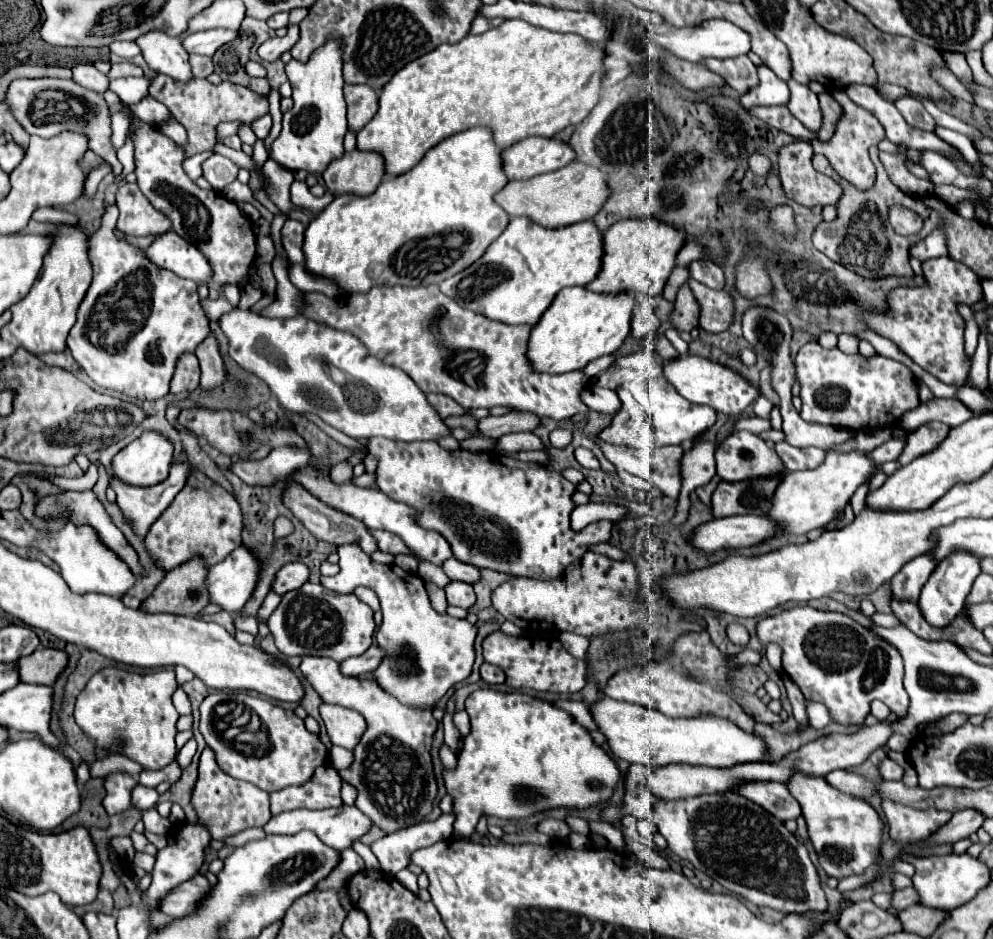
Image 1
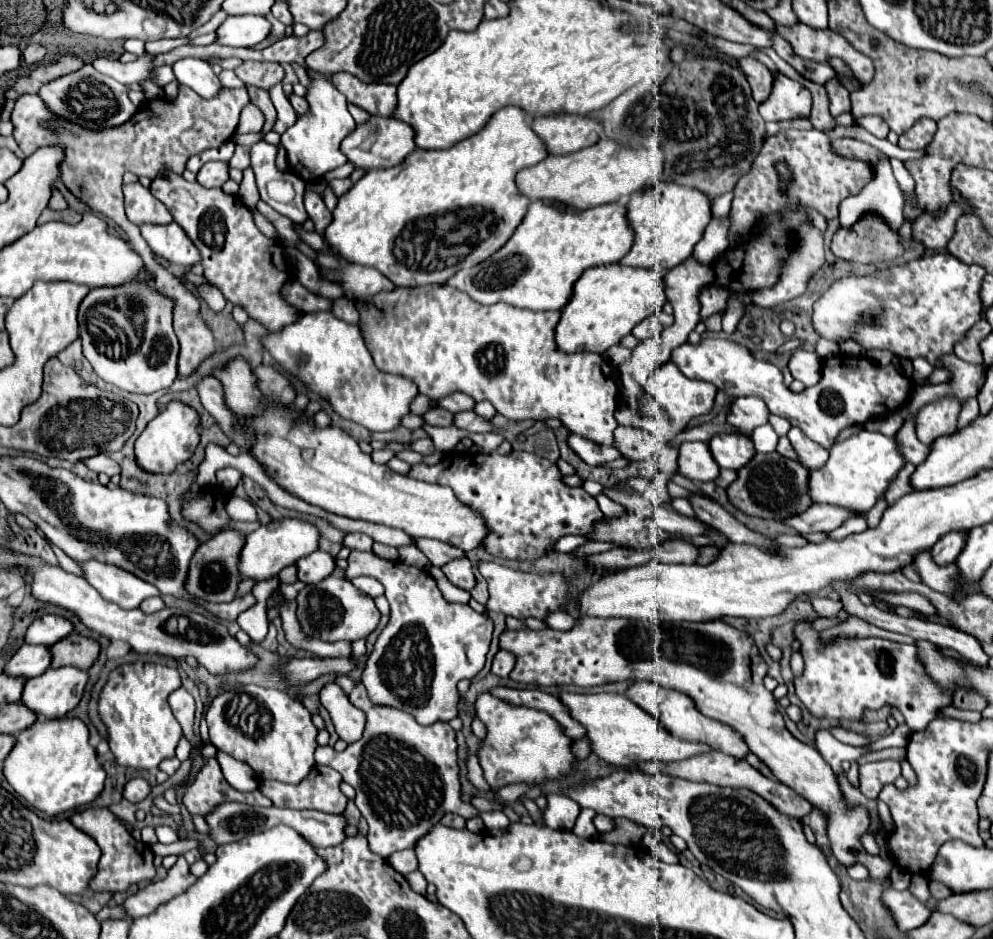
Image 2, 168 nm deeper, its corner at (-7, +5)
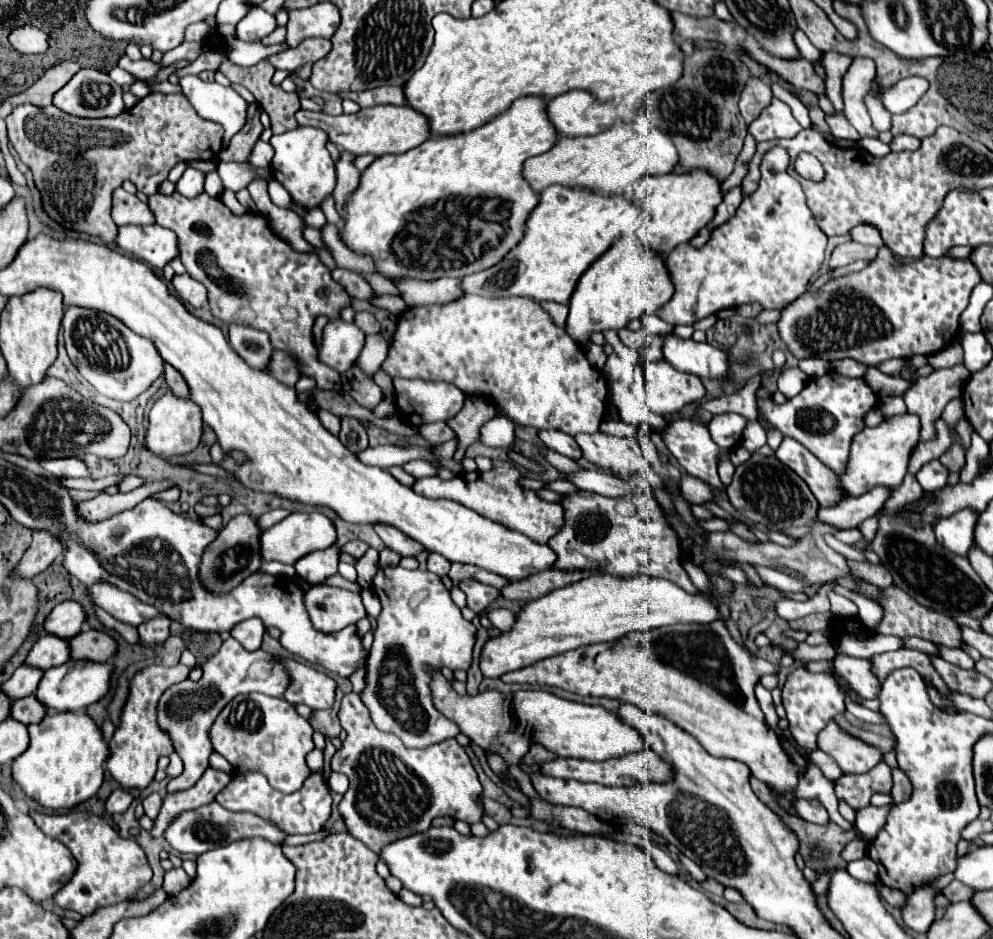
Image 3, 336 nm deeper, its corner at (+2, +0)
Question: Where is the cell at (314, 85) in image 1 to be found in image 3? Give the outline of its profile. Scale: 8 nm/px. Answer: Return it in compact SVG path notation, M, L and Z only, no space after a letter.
M296 127L282 135L272 135L270 143L274 147L274 159L270 165L272 177L284 185L292 201L304 211L320 209L322 201L332 195L336 183L334 161L326 149L328 135L318 127Z

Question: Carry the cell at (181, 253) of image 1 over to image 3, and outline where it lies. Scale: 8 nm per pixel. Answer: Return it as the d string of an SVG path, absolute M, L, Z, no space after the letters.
M124 225L118 227L116 245L136 259L162 269L178 257L178 241L170 229L160 225Z

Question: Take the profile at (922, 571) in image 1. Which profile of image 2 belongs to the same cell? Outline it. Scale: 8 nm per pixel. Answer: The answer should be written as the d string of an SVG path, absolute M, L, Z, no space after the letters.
M945 534L943 538L939 538L939 542L931 548L931 558L937 566L947 566L951 562L955 562L955 558L959 556L959 550L963 546L963 538L965 534Z

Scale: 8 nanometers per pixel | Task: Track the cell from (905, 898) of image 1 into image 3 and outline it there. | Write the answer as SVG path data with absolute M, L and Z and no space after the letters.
M952 881L948 887L942 889L942 895L946 895L950 899L950 903L956 903L956 901L964 901L964 899L972 899L972 895L976 893L976 889L960 883L960 881Z

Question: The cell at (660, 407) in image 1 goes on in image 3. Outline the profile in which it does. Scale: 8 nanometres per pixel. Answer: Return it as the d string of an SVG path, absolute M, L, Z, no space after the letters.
M646 361L646 403L648 407L662 417L678 413L684 405L694 403L704 397L704 385L700 377L676 371L670 363Z

